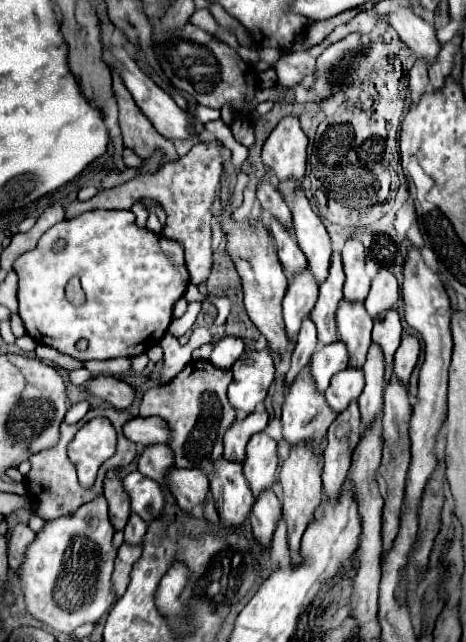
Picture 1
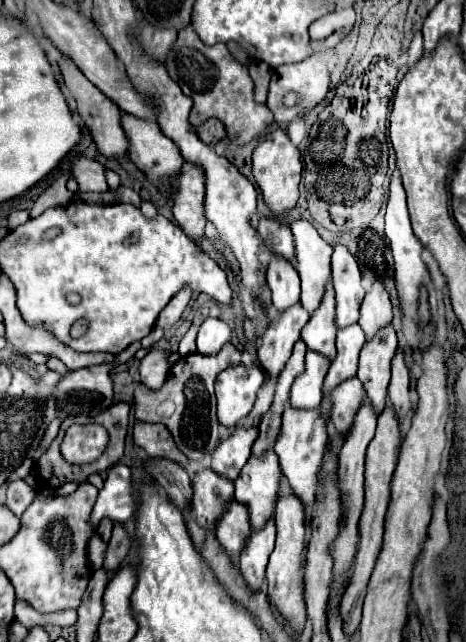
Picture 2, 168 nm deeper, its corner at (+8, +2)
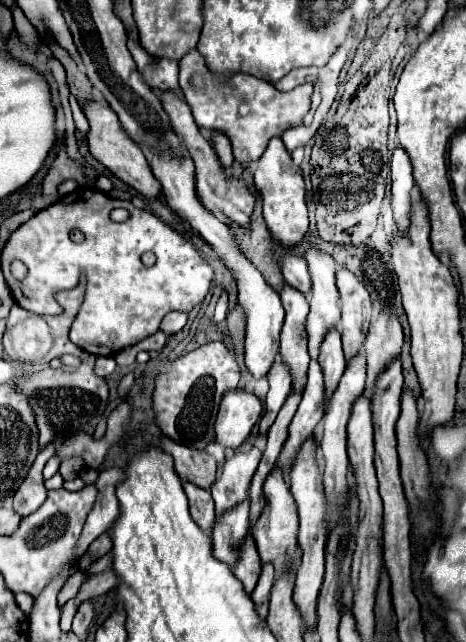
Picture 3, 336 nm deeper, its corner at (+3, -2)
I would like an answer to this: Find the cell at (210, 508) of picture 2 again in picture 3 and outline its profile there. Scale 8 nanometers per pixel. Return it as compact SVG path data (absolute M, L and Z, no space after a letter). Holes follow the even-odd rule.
M244 500L244 504L238 504L238 508L224 512L224 516L218 516L212 530L214 556L226 562L230 568L238 562L240 544L248 536L248 508L250 500Z

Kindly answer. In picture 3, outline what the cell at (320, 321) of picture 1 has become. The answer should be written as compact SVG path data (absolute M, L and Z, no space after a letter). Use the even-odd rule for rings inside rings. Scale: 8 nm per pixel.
M338 330L328 332L328 336L324 338L322 350L320 350L320 356L318 356L318 364L320 364L322 374L324 374L324 404L328 404L330 396L336 390L336 386L338 386L342 374L344 374L344 368L346 368Z

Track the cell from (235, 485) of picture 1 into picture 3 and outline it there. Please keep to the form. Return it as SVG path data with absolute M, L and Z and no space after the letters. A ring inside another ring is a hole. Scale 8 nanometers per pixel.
M246 536L246 540L244 540L244 544L242 544L240 560L238 560L236 566L232 568L234 576L242 582L246 594L250 594L252 588L256 588L260 570L262 570L262 562L260 562L260 556L258 556L258 552L256 552L256 544L254 544L252 536Z

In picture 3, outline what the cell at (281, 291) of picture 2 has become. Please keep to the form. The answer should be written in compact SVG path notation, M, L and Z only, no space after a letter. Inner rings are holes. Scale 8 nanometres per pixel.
M284 286L280 298L286 310L286 320L280 336L280 356L292 376L292 388L300 390L306 384L306 372L310 364L306 334L308 302L302 292L294 292L294 288L288 286Z

